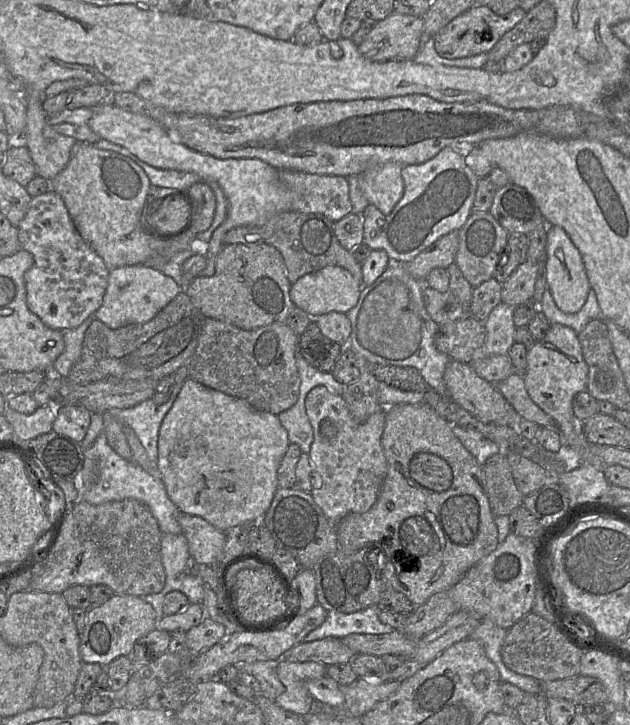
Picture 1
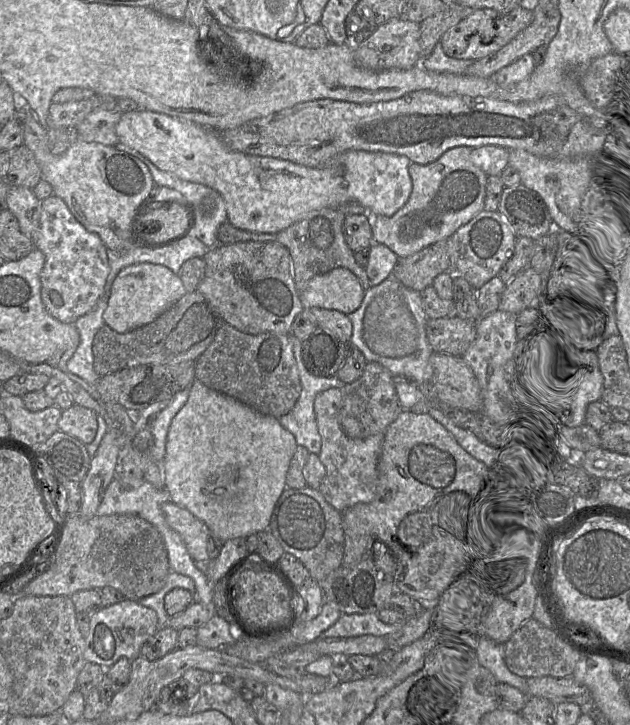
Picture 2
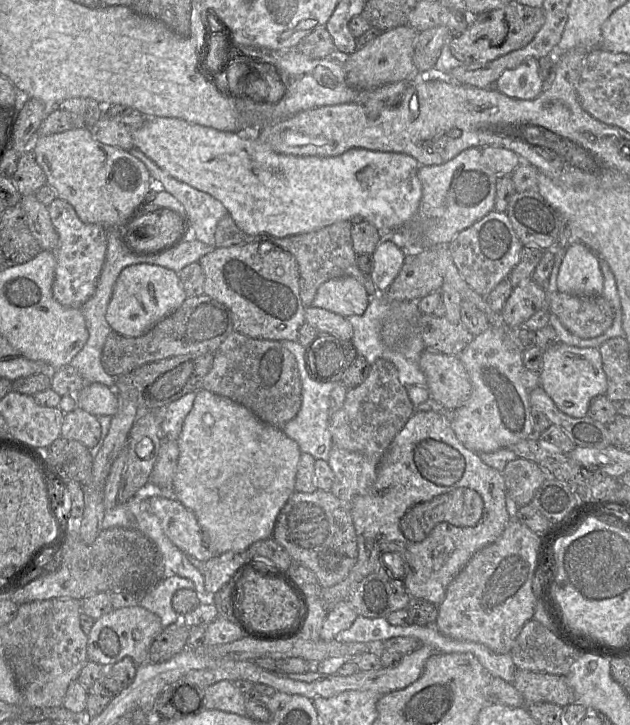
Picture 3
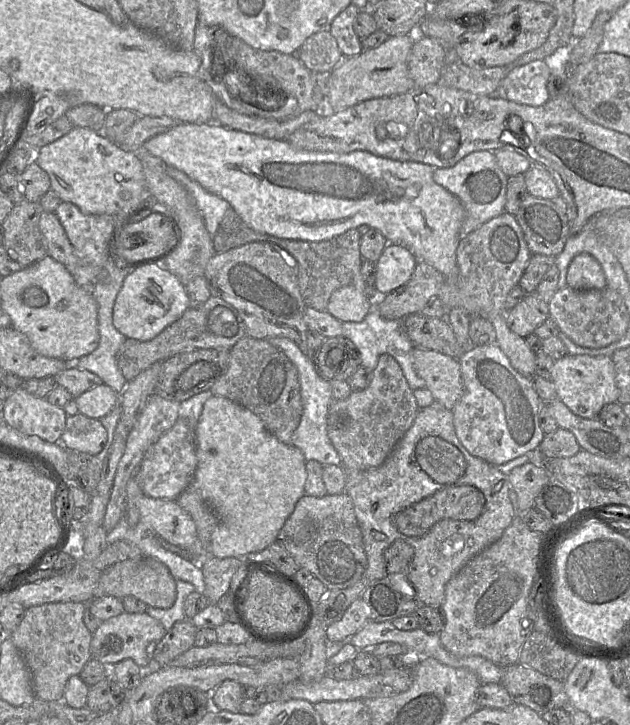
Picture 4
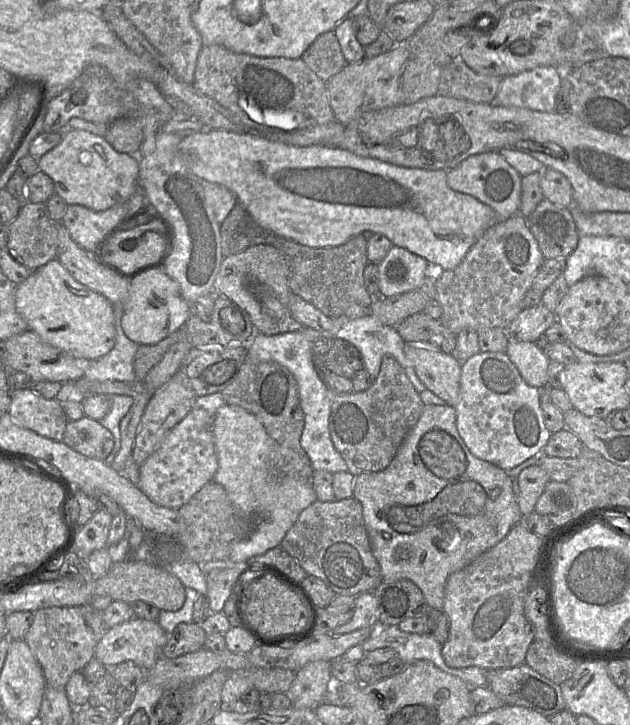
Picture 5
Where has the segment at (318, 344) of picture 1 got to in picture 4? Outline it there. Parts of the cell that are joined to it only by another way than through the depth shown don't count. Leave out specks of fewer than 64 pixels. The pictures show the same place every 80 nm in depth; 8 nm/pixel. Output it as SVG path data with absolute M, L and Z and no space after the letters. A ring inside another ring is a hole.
M346 337L326 338L314 356L314 364L326 380L347 381L361 366L360 354Z

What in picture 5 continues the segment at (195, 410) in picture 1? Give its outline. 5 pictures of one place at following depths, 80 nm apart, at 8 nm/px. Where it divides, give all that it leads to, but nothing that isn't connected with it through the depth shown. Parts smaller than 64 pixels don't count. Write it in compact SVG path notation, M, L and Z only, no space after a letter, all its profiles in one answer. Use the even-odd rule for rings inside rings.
M230 404L221 406L214 414L213 434L218 457L213 482L224 487L231 502L240 511L258 519L253 532L233 545L227 559L229 562L242 562L279 547L300 513L318 499L311 481L278 475L272 467L276 442L261 422L245 409Z

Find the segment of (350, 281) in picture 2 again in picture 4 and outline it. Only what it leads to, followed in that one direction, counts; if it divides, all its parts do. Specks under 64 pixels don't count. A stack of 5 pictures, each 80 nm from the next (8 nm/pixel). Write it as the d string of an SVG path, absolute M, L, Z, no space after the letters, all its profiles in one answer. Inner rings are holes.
M353 286L333 292L326 311L341 322L361 322L373 309L372 302Z

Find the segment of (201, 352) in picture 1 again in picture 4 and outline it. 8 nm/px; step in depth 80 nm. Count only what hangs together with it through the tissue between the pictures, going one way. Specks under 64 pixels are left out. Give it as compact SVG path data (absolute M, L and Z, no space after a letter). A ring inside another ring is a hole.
M250 336L240 339L229 352L227 372L209 391L249 409L279 441L292 444L292 436L302 416L300 381L295 365L268 340Z

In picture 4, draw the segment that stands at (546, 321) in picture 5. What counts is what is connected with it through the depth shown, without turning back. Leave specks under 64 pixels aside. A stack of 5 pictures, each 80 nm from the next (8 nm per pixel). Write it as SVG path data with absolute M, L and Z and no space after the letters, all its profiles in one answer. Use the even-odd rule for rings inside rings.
M533 292L526 294L520 302L506 312L505 320L512 332L526 338L549 316L548 303Z

